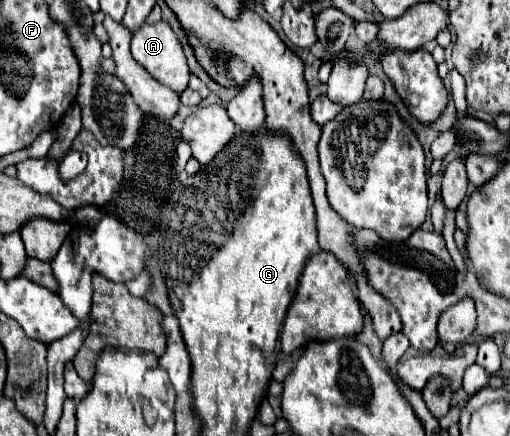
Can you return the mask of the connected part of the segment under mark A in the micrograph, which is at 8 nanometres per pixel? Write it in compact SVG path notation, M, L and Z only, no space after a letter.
M159 21L155 25L143 25L131 39L131 55L133 59L147 69L147 73L159 81L161 85L169 87L175 93L181 93L189 87L189 67L183 55L183 49L179 45L179 41L175 39L175 33L171 31L171 27L165 21Z

